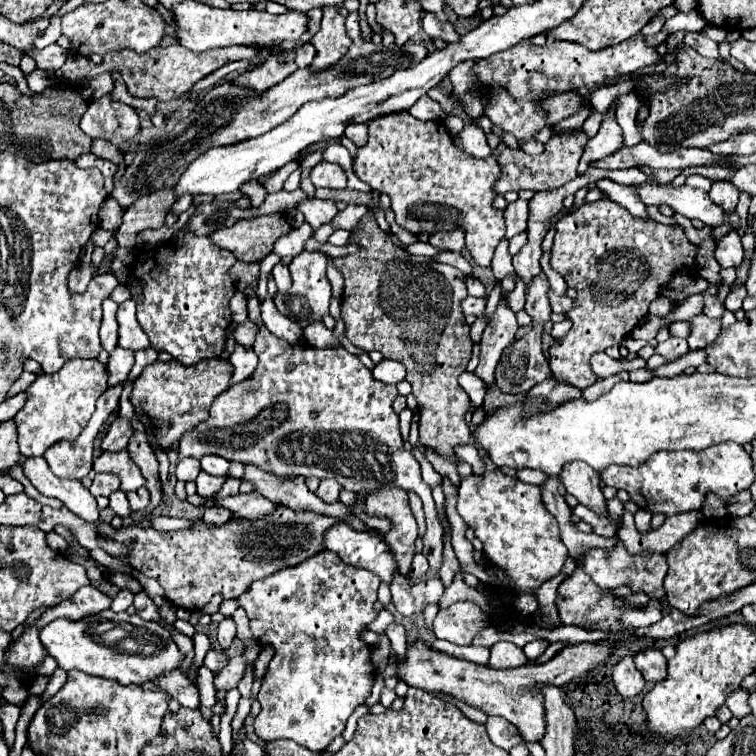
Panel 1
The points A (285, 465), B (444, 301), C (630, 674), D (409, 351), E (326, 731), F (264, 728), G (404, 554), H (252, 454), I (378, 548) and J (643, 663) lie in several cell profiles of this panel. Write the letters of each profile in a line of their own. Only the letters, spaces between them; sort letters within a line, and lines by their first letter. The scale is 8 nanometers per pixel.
A H
B D
C
E F
G
I
J

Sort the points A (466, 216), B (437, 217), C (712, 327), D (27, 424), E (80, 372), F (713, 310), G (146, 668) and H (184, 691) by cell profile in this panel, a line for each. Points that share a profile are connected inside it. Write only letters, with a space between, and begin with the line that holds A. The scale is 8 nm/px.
A B
C
D E
F
G
H

